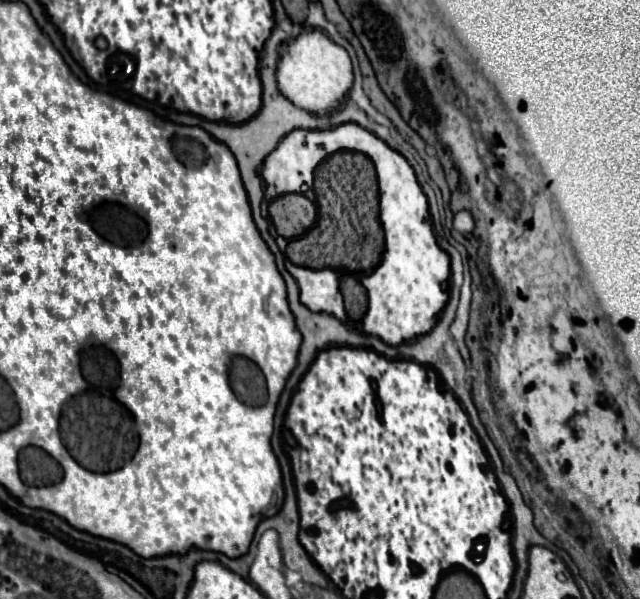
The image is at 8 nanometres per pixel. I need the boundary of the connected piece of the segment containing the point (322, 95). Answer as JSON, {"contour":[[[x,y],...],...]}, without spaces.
{"contour":[[[312,29],[308,33],[300,33],[296,41],[286,45],[284,53],[280,55],[276,81],[284,97],[288,97],[296,107],[322,117],[342,105],[344,97],[354,85],[354,71],[346,49],[328,39],[324,31]]]}

